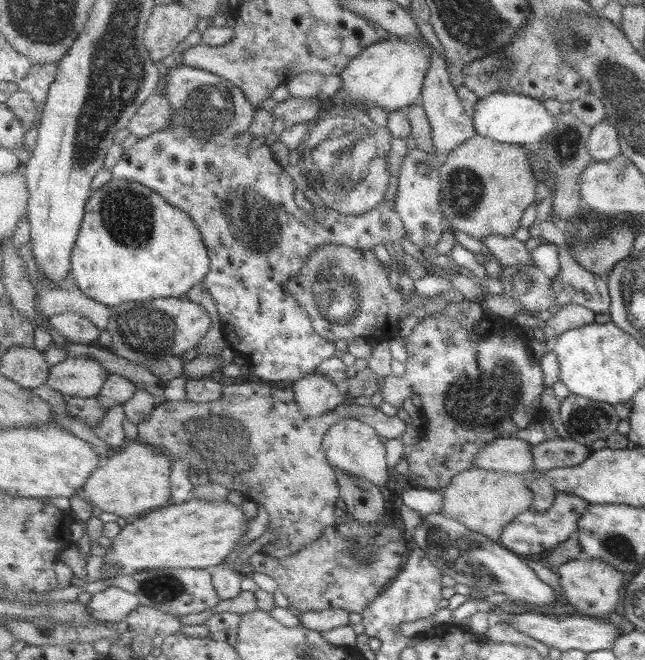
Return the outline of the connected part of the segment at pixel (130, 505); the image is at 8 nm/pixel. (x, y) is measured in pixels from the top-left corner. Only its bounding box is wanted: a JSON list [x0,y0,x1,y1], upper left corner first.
[84,439,172,521]

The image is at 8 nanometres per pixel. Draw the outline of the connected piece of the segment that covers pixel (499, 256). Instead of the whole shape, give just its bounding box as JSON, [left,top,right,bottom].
[483,235,534,270]

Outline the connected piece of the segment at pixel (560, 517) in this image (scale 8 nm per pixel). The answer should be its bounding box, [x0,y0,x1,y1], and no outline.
[500,494,588,558]

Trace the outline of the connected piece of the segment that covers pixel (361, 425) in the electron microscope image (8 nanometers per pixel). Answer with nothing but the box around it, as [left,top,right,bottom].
[324,418,391,489]

